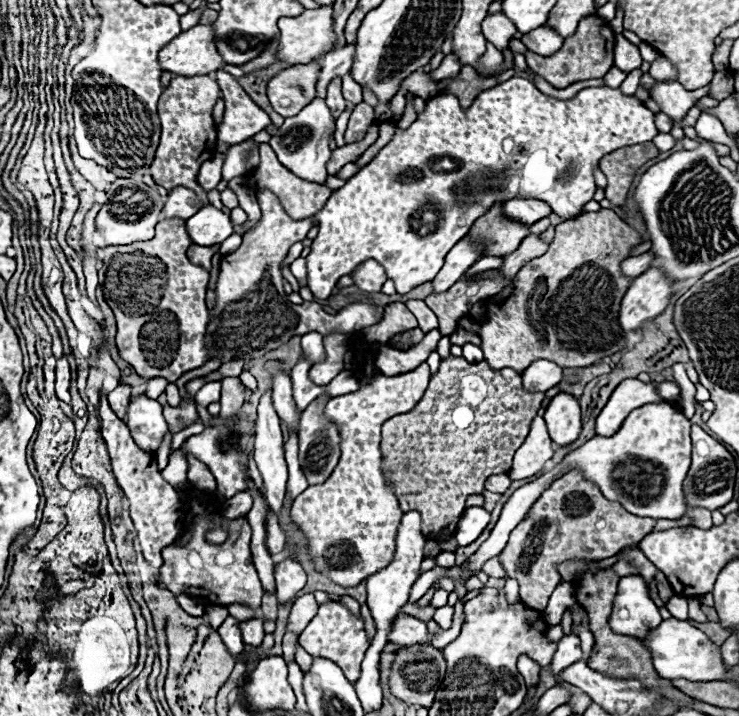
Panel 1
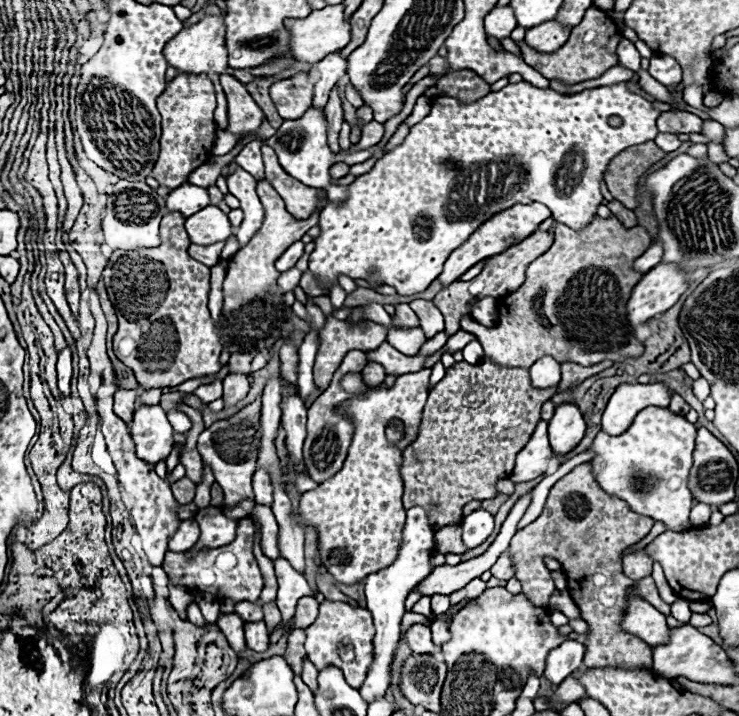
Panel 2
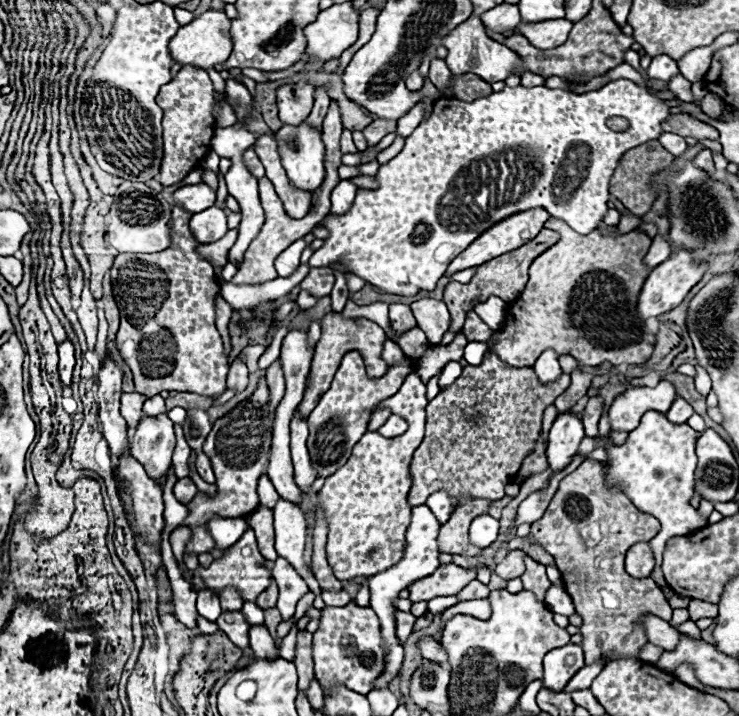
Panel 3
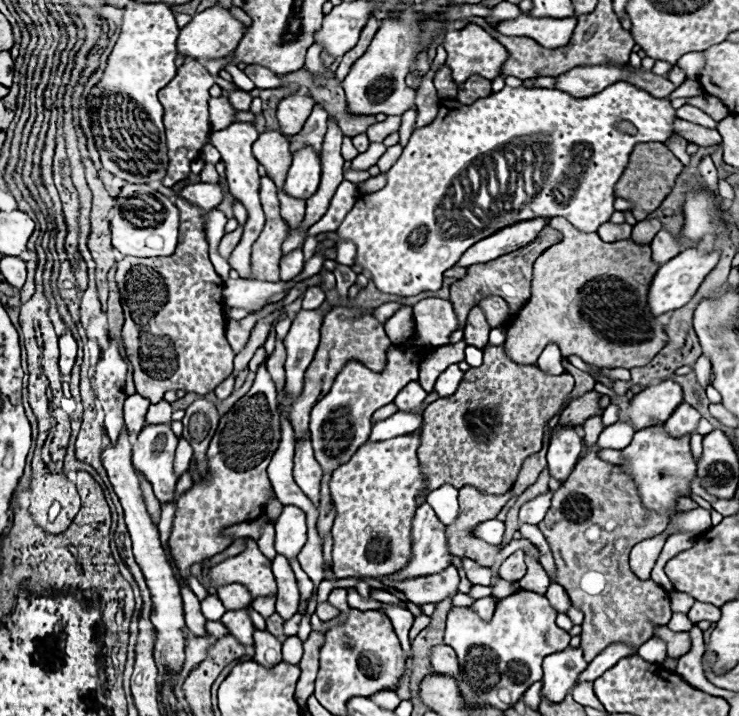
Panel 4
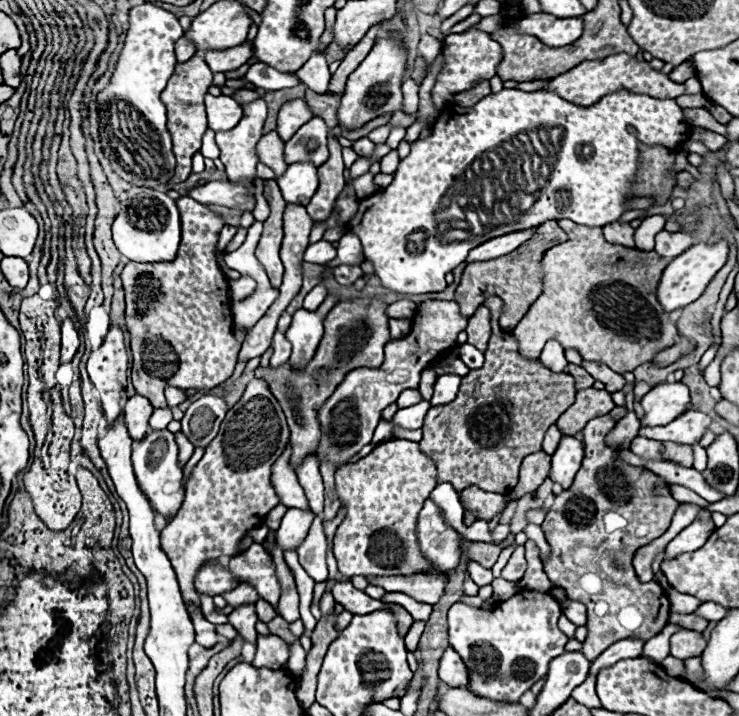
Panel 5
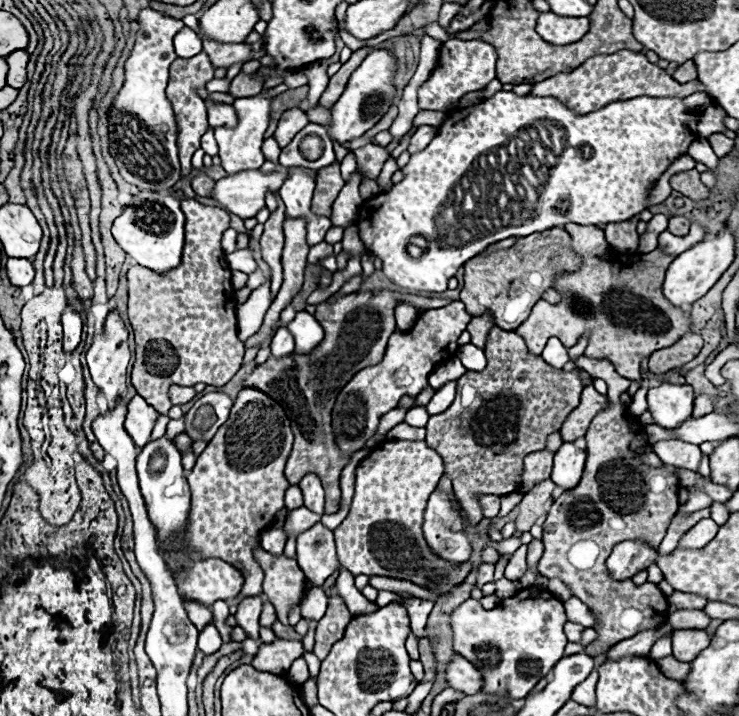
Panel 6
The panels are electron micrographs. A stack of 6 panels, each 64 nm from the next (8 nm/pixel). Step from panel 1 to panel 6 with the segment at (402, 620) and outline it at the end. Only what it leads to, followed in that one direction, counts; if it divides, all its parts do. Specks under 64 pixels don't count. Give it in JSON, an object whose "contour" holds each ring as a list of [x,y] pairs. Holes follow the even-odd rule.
{"contour":[[[454,654],[448,670],[446,670],[450,688],[464,692],[466,696],[474,696],[482,692],[482,672],[474,668],[466,658]]]}

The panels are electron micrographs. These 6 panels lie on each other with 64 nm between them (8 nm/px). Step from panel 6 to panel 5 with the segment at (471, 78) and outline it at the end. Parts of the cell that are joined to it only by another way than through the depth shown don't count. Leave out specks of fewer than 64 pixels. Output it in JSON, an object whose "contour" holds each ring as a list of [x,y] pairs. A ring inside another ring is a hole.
{"contour":[[[480,30],[446,36],[442,42],[442,54],[444,54],[444,66],[442,66],[440,74],[436,76],[436,84],[432,88],[432,104],[438,110],[442,110],[446,104],[452,104],[456,94],[474,88],[476,82],[494,78],[496,66],[502,60],[500,44],[494,42],[486,32],[480,32]]]}

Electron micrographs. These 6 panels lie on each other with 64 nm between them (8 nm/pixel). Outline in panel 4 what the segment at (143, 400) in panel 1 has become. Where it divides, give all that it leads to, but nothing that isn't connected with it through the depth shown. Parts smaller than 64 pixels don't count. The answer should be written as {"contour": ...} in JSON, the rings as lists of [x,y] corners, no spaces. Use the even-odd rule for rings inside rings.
{"contour":[[[146,424],[144,430],[138,434],[134,446],[132,446],[132,464],[144,476],[144,480],[150,482],[150,486],[152,486],[160,504],[168,504],[168,502],[174,504],[178,500],[178,494],[176,494],[178,476],[174,474],[174,468],[172,468],[176,444],[178,444],[178,438],[170,430],[170,426],[166,426],[166,424],[160,424],[160,426]]]}

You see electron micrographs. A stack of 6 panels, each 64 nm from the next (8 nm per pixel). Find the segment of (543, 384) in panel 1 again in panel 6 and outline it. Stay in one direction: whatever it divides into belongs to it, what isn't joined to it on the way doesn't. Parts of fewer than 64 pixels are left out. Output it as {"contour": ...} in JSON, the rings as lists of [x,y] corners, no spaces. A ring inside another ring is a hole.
{"contour":[[[550,338],[544,352],[542,352],[542,358],[554,366],[554,368],[564,368],[568,362],[570,362],[570,356],[568,356],[568,348],[562,346],[562,342],[558,338]]]}

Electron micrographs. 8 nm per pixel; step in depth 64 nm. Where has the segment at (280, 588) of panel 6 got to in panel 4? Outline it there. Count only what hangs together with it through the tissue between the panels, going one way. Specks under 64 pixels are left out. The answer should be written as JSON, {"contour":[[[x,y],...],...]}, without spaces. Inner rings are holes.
{"contour":[[[248,538],[248,548],[232,556],[214,568],[210,568],[210,578],[216,584],[242,584],[250,590],[252,598],[258,596],[274,596],[276,594],[276,580],[272,574],[272,560],[268,560],[258,544]]]}

